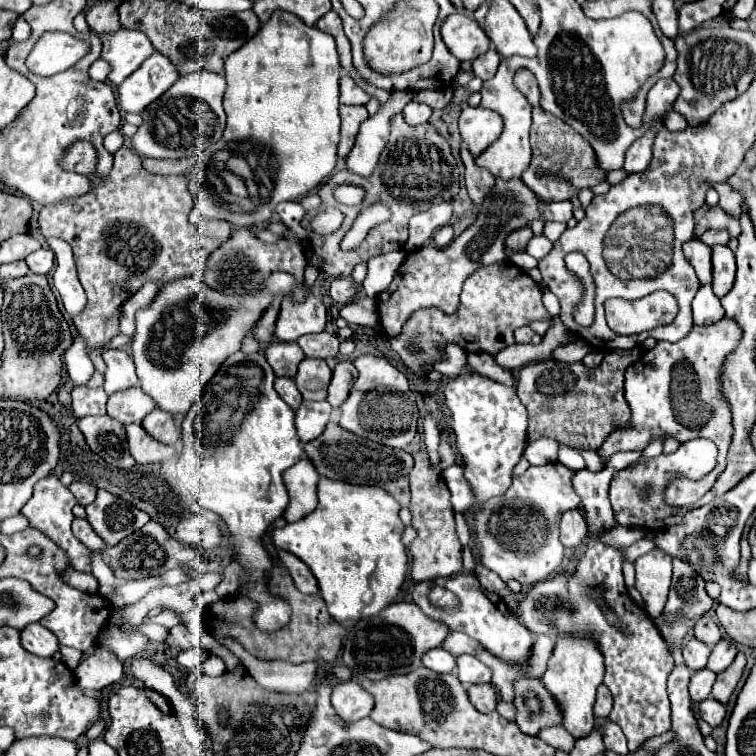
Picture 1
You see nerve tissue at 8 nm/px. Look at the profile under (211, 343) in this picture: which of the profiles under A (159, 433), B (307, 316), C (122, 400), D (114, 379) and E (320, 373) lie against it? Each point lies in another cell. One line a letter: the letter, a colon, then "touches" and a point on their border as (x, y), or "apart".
A: touches (165, 410)
B: touches (296, 301)
C: touches (146, 394)
D: touches (134, 366)
E: apart

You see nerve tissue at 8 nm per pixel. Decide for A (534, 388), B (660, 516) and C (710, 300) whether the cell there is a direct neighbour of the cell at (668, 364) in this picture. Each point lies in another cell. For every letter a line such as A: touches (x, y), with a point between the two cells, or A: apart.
A: touches (625, 400)
B: touches (688, 476)
C: touches (709, 324)

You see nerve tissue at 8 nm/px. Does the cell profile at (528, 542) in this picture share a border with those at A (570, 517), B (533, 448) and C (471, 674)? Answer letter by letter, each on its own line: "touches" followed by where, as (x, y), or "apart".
A: touches (559, 523)
B: touches (543, 464)
C: apart

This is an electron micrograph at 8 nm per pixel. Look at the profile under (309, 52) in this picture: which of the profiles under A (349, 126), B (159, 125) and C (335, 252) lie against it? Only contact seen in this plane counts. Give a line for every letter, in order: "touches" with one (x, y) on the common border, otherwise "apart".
A: touches (340, 131)
B: touches (222, 100)
C: touches (323, 181)

